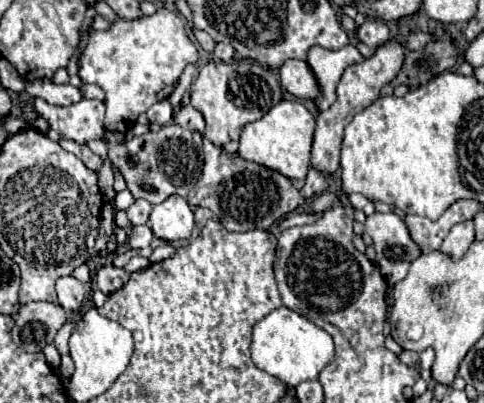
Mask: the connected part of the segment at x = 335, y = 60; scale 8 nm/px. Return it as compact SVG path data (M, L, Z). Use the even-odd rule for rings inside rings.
M351 44L339 50L327 50L321 46L311 46L311 50L307 50L307 64L313 70L321 90L319 98L315 100L317 110L327 110L335 102L335 88L339 84L339 78L343 76L343 70L347 66L359 64L361 60L361 52Z

